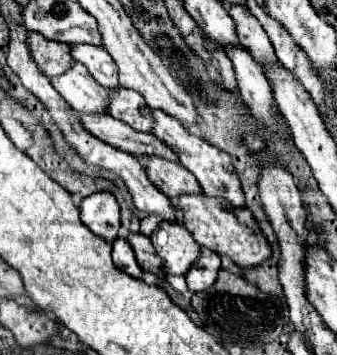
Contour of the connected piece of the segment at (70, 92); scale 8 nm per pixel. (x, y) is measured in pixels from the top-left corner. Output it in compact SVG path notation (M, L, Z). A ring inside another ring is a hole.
M73 60L65 74L51 78L51 84L77 112L105 112L105 88L93 82L93 76L81 62Z

